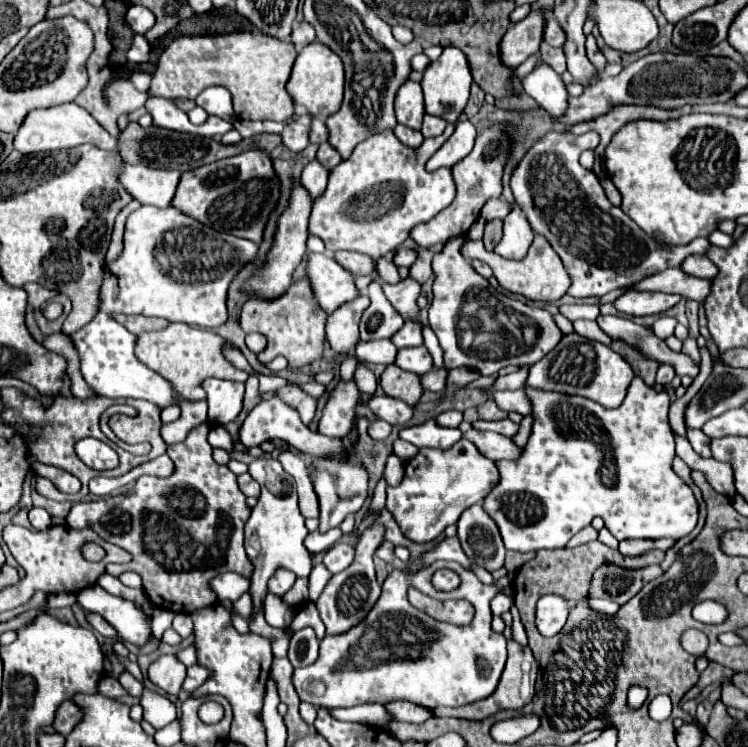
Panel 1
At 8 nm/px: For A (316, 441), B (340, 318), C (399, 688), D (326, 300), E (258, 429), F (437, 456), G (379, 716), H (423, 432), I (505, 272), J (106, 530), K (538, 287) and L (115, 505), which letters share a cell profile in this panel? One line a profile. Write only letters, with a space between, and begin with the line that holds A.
A E
B
C
D
F
G
H
I K
J L

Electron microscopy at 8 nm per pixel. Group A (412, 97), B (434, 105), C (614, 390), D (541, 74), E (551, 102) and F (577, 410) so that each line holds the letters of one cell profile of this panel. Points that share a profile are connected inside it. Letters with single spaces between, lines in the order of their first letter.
A
B
C
D E
F

